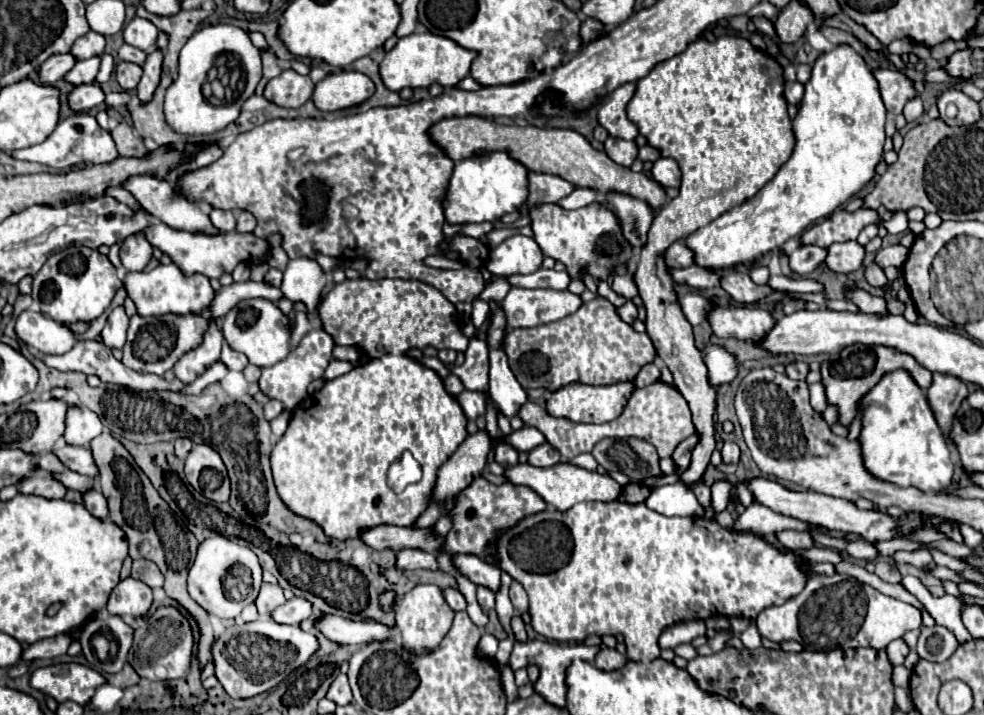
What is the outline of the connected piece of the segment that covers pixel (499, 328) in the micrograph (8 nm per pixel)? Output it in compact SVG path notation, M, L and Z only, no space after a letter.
M490 303L492 327L488 329L488 349L490 349L490 397L498 405L500 413L514 417L520 405L528 401L526 391L516 381L512 369L508 367L506 353L502 349L502 337L506 335L506 317L496 303Z

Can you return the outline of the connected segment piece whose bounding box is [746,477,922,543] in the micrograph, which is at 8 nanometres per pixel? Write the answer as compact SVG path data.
M754 477L750 481L746 481L746 487L750 489L752 497L756 499L756 503L780 513L780 515L788 515L800 521L808 521L814 525L822 525L826 529L832 531L850 531L850 533L858 533L862 535L866 541L876 543L876 541L884 541L884 539L894 539L894 537L902 537L908 531L920 529L920 515L902 515L898 519L890 517L884 511L860 511L852 501L846 499L838 499L838 497L828 497L824 493L816 493L816 491L792 491L788 487L784 487L778 481L766 479L766 477Z

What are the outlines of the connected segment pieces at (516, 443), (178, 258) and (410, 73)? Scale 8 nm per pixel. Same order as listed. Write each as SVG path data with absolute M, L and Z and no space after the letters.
M524 427L520 431L514 431L512 435L508 435L504 439L512 447L516 447L518 451L532 451L534 447L538 447L538 445L542 445L546 441L544 435L538 429L534 429L534 427Z
M154 223L152 227L148 227L144 231L146 239L158 247L162 253L166 253L184 275L192 275L192 273L200 273L206 275L208 279L220 279L224 273L232 273L234 267L238 263L254 263L254 261L262 261L268 255L268 243L266 239L256 237L254 233L216 233L216 235L208 235L208 233L188 233L188 231L180 231L180 229L172 229L164 223Z
M418 31L398 39L396 47L384 55L380 63L380 75L384 85L392 91L400 91L404 87L430 87L432 83L440 83L442 87L454 87L470 73L470 65L474 59L476 53L456 45L456 41L452 39L428 31Z

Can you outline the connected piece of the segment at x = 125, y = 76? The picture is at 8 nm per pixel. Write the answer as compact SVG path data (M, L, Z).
M120 61L116 67L116 77L118 77L118 83L122 89L134 89L142 77L142 67Z

